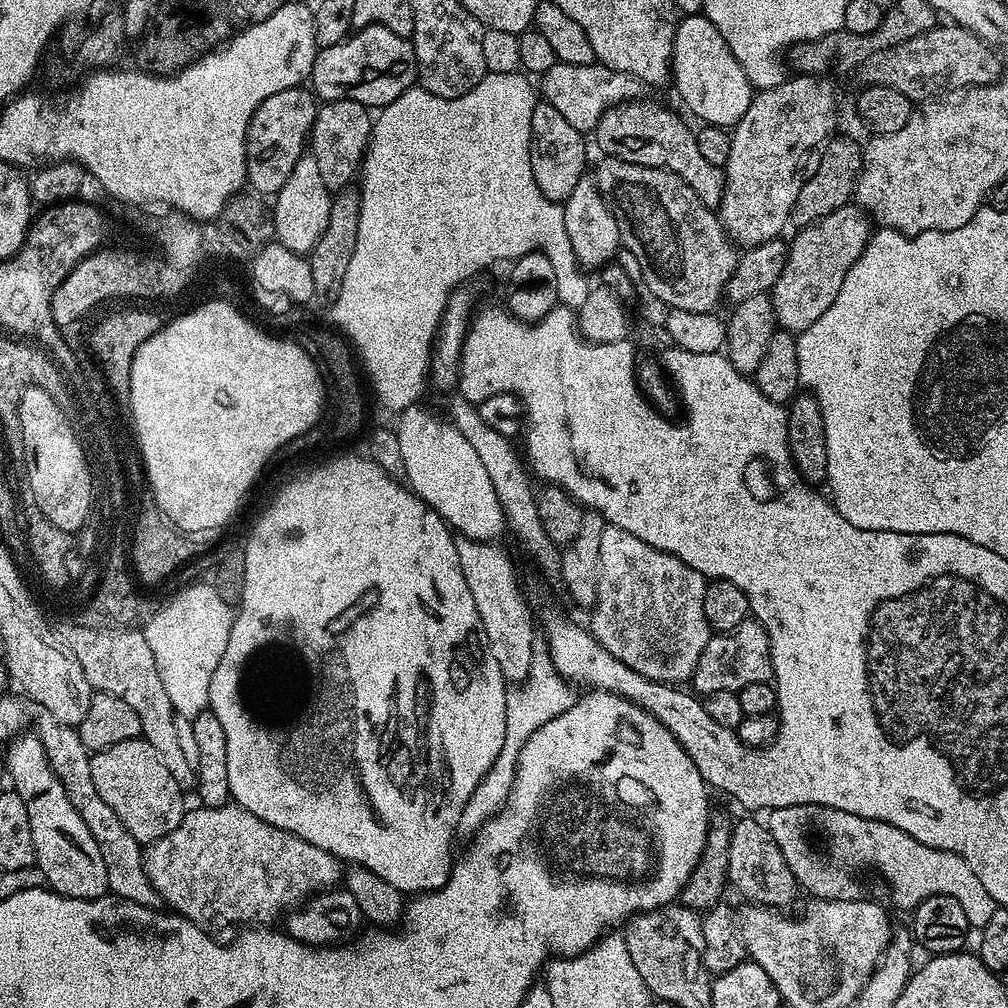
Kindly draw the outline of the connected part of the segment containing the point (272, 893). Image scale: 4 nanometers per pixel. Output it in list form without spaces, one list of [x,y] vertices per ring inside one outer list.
[[[229,802],[221,808],[196,806],[193,812],[192,809],[185,811],[177,828],[144,848],[144,873],[146,878],[150,878],[161,901],[173,913],[186,917],[194,924],[272,926],[280,915],[283,917],[289,910],[303,905],[317,892],[337,887],[342,880],[342,864],[326,850],[298,838],[292,832],[278,830],[262,822],[262,818],[250,814],[250,810]]]

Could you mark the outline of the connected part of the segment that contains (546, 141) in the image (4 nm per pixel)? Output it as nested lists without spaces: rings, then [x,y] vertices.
[[[538,102],[532,115],[532,169],[534,182],[538,182],[538,190],[546,194],[546,198],[557,202],[567,200],[568,195],[578,186],[581,176],[585,175],[584,168],[585,137],[554,106]]]

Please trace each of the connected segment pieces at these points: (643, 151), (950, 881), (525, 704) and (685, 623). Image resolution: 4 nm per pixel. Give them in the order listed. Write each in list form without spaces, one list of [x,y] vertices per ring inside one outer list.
[[[648,98],[629,100],[627,104],[619,104],[613,108],[607,108],[602,118],[596,124],[594,137],[605,148],[608,156],[616,156],[619,160],[625,160],[638,166],[650,166],[651,168],[667,168],[678,178],[682,178],[698,194],[698,198],[707,208],[716,210],[720,207],[720,199],[724,193],[724,170],[718,165],[711,165],[698,150],[696,132],[688,129],[688,124],[680,116],[675,116],[668,108],[660,104],[651,104]]]
[[[809,805],[771,809],[766,819],[768,832],[778,843],[786,858],[788,869],[794,874],[797,885],[818,899],[851,900],[852,871],[855,868],[877,868],[882,879],[892,891],[892,900],[900,908],[914,910],[931,896],[949,896],[957,900],[968,919],[969,929],[979,930],[990,922],[998,907],[996,900],[986,894],[986,886],[978,882],[978,874],[958,854],[943,852],[926,846],[910,834],[898,830],[881,820],[858,818],[858,814],[846,814],[846,810],[817,807],[816,820],[828,835],[828,857],[820,861],[816,852],[808,849]]]
[[[533,651],[530,674],[523,682],[515,685],[506,698],[506,742],[502,742],[502,754],[498,754],[494,766],[490,766],[490,770],[484,775],[477,788],[476,795],[464,807],[464,813],[460,819],[461,825],[482,825],[503,808],[516,777],[516,763],[522,746],[528,741],[530,734],[546,726],[546,722],[558,718],[558,714],[566,714],[566,710],[570,710],[574,699],[574,693],[571,691],[573,692],[573,689],[568,681],[556,673],[556,667],[552,664],[547,651]]]
[[[605,526],[602,530],[598,562],[598,592],[590,612],[592,637],[618,662],[642,674],[642,678],[673,686],[679,685],[679,680],[691,681],[698,666],[698,658],[702,658],[702,650],[706,650],[710,635],[706,610],[702,610],[706,577],[698,574],[698,570],[686,566],[686,562],[642,542],[642,538],[634,538],[634,534],[611,526]]]

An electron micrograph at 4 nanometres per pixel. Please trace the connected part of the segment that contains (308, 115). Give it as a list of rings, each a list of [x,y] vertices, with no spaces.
[[[301,86],[270,94],[270,98],[254,110],[246,134],[247,183],[250,188],[252,184],[253,193],[272,198],[282,186],[286,186],[290,174],[294,174],[294,166],[298,166],[298,158],[302,158],[309,147],[317,107],[317,97]]]

